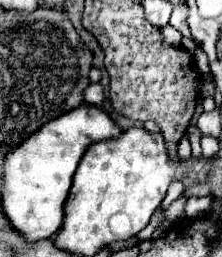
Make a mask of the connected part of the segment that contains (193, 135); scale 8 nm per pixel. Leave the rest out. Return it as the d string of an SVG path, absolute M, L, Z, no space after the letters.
M190 125L187 129L188 140L190 140L190 144L192 144L192 156L196 156L198 158L198 154L200 154L200 138L204 136L202 132L200 132L200 128L195 125Z

